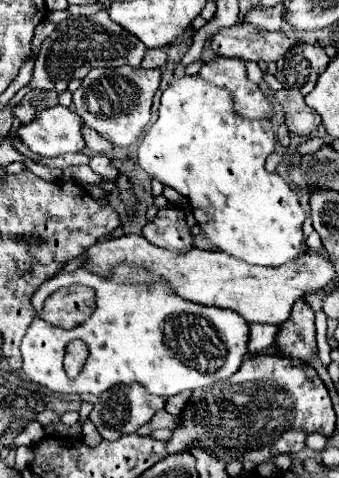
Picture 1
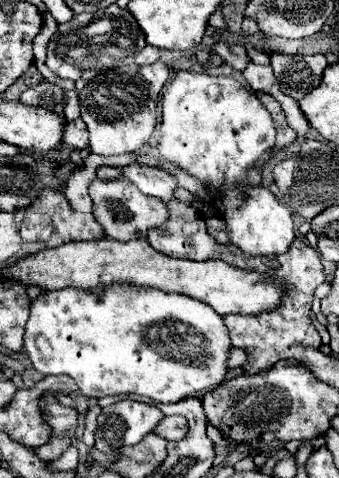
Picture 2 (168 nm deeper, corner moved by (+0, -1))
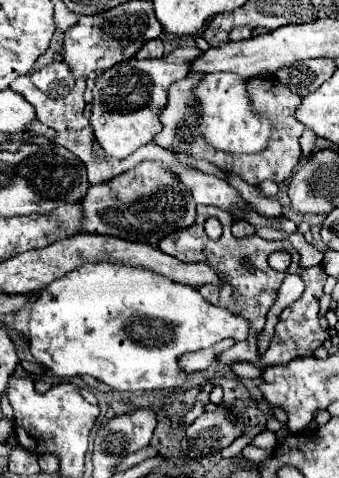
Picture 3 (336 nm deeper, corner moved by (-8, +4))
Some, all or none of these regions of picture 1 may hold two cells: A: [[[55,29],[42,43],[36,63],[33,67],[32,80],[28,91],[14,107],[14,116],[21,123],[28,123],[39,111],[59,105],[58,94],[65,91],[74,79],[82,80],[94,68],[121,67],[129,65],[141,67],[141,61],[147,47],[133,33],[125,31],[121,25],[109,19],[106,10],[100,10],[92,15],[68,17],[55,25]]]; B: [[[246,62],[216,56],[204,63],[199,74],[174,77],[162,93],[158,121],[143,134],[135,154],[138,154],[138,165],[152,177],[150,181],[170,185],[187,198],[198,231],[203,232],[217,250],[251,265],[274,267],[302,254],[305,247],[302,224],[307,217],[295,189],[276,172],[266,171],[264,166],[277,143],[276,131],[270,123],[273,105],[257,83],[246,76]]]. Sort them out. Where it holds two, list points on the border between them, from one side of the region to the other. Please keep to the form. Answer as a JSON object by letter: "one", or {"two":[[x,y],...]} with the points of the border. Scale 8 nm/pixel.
{"A":{"two":[[32,89],[53,89],[59,93]]},"B":{"two":[[199,73],[207,82],[222,87],[230,95],[234,109],[240,115],[269,120]]}}

